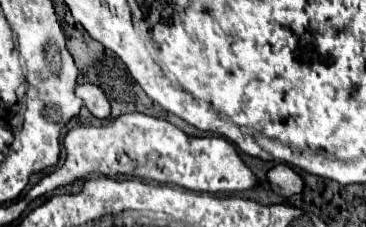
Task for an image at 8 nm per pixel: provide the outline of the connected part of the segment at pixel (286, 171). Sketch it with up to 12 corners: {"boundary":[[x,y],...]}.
{"boundary":[[288,165],[268,171],[272,191],[292,197],[304,191],[304,179]]}

